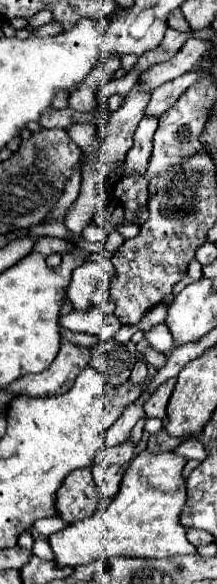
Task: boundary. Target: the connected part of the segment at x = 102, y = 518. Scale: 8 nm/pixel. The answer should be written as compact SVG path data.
M149 450L139 452L125 468L117 496L103 510L99 510L91 518L69 524L63 530L49 536L49 544L55 552L57 566L75 568L79 564L89 564L93 560L109 558L109 556L167 558L175 554L195 554L197 548L191 546L191 542L185 538L185 528L179 524L179 510L183 510L185 506L185 480L181 476L185 462L187 462L185 458L179 458L173 452L157 452L157 454Z

